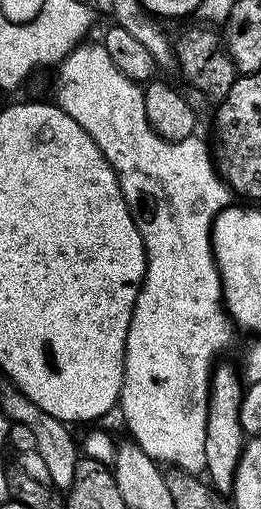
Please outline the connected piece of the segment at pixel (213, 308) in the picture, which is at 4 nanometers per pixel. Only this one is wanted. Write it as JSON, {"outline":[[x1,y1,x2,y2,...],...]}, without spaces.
{"outline":[[84,42,78,44,69,55,59,61,57,65,59,77,55,80,55,96,53,96,53,100,54,103,59,105,61,110,65,110,65,114,69,114,69,118,73,118,73,122,77,122,77,126,81,126,85,130,85,134,89,134,89,138,93,138,93,142,97,142,101,154,105,154,109,166,115,171,115,176,119,180,121,194,133,214,133,222,141,234,143,245,147,251,145,278,143,279,141,290,137,294,137,302,133,306,133,314,129,322,125,366,123,367,123,385,121,386,117,408,118,411,123,411,123,420,127,423,128,430,132,432,130,435,133,437,133,440,139,444,141,450,149,458,163,466,171,464,167,466,180,472,203,470,206,466,205,422,207,421,207,391,211,388,211,373,217,364,215,355,218,352,225,351,230,346,231,332,233,333,233,321,228,316,226,308,223,307,223,283,219,277,219,268,215,264,215,255,211,249,211,223,214,222,215,215,222,208,228,207,232,203,233,193,227,187,227,181,219,175,216,161,213,159,212,149,211,152,207,149,206,142,199,140,200,137,198,135,194,135,174,144,172,140,166,140,158,136,153,130,153,126,149,126,149,118,145,118,143,88,136,81,125,78,125,74,121,74,121,70,117,70,117,66,113,66,112,60,109,59,109,54,105,54,102,43,91,43]]}

